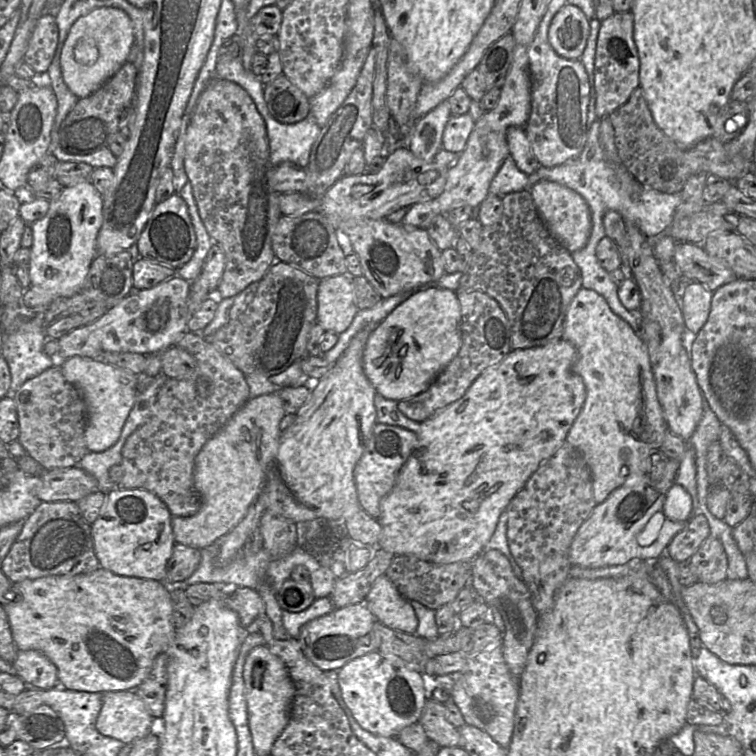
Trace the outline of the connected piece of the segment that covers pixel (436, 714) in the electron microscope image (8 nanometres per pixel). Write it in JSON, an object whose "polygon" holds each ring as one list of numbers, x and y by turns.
{"polygon":[[427,698,419,723,430,741,442,747,462,747,461,734,446,717,444,705]]}

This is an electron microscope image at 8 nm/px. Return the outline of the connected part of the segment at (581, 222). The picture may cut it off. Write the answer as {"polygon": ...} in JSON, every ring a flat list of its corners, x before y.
{"polygon":[[540,180,531,188,539,217,550,234,570,253,582,249,588,242,591,229,591,211,585,199,576,191,548,180]]}

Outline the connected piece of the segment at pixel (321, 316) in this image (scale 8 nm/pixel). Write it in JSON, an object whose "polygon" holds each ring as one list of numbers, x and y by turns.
{"polygon":[[349,272,319,280,317,322,325,331,341,334,359,311]]}

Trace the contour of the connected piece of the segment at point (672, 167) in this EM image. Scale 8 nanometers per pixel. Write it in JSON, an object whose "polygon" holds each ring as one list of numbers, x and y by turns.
{"polygon":[[640,87,609,118,614,128,620,160,643,188,676,193,683,189,687,179,694,174,707,173,735,181,752,171,753,160,747,160,741,155,730,156,724,143,714,138,705,139,688,149,680,148,655,124]]}

